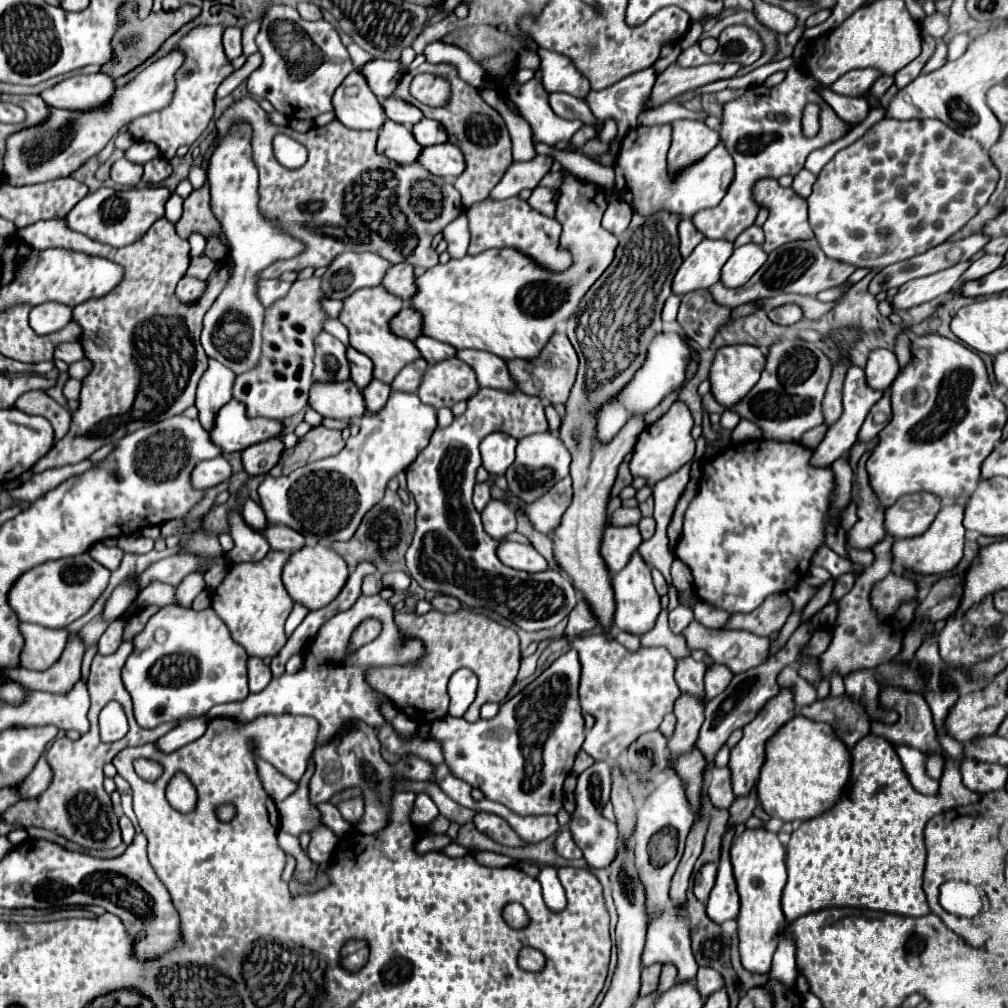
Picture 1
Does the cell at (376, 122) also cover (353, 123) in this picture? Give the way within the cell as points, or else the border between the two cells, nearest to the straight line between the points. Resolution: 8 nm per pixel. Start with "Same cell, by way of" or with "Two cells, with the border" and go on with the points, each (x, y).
Same cell, by way of (364, 122)

